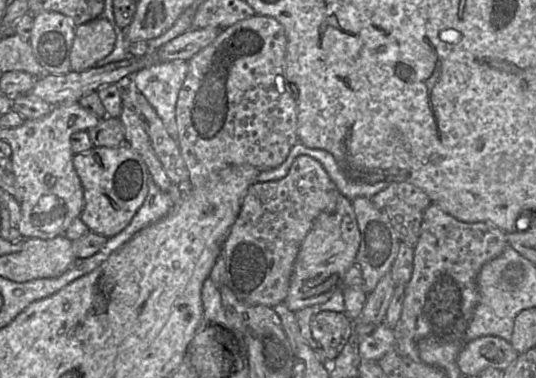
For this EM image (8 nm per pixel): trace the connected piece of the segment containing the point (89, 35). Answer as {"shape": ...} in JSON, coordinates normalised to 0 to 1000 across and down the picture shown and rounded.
{"shape":[[[183,45],[172,56],[142,69],[131,140],[132,185],[151,190],[175,180],[183,161],[200,151],[211,135],[215,111],[216,87],[211,69],[196,45]]]}

